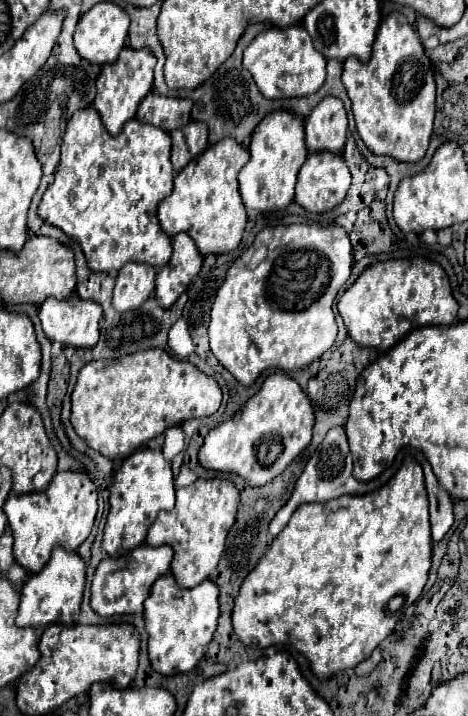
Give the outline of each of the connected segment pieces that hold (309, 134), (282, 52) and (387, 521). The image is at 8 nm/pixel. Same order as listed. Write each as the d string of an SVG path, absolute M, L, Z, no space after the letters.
M325 97L309 117L305 117L305 145L309 151L341 153L347 139L347 113L337 97Z
M291 25L285 29L271 27L265 33L259 33L243 53L245 69L249 69L261 93L269 99L305 97L315 93L325 81L325 63L327 59L317 53L303 25Z
M405 461L395 477L377 491L301 505L287 527L267 547L257 567L245 577L231 613L233 629L243 645L295 645L309 659L311 671L319 679L325 679L359 665L371 655L393 631L403 609L421 595L429 567L431 533L423 471L417 461Z

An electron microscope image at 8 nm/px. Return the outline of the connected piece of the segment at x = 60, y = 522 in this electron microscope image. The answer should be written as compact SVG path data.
M79 471L55 473L53 481L43 491L9 495L3 511L7 515L13 533L15 561L31 573L39 573L51 557L55 545L67 551L75 551L91 533L97 515L97 487Z

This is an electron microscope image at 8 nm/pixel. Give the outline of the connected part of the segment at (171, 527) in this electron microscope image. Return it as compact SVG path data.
M197 479L193 485L177 489L177 503L169 513L159 513L151 525L145 543L151 547L171 545L175 555L171 561L171 573L181 587L193 587L213 573L223 553L227 533L235 523L239 505L239 491L227 479Z

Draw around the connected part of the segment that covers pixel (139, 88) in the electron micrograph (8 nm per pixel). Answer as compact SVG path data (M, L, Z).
M123 47L117 61L111 65L103 65L99 77L97 77L97 97L93 101L93 107L99 111L103 125L109 133L117 135L123 125L135 117L139 103L147 93L153 89L153 69L155 69L157 59L149 49L133 49L133 47Z

